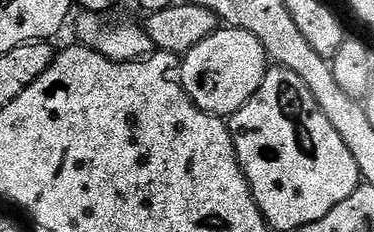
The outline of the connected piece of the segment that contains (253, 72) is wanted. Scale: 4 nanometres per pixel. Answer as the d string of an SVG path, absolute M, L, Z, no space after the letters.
M223 26L186 52L179 79L197 107L214 116L230 118L257 94L268 67L267 52L256 36L249 34L249 30Z

